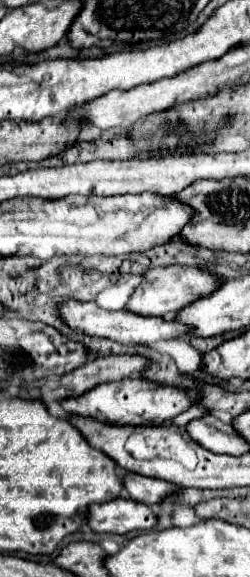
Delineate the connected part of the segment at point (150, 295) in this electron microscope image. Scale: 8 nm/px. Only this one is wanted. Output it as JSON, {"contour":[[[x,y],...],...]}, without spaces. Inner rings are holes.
{"contour":[[[161,266],[147,270],[147,280],[135,288],[133,298],[127,304],[127,310],[143,316],[161,316],[171,318],[181,310],[181,306],[189,306],[189,302],[195,302],[195,298],[205,298],[205,294],[213,294],[217,286],[221,286],[219,278],[215,274],[209,274],[209,270],[193,268],[193,266]]]}

